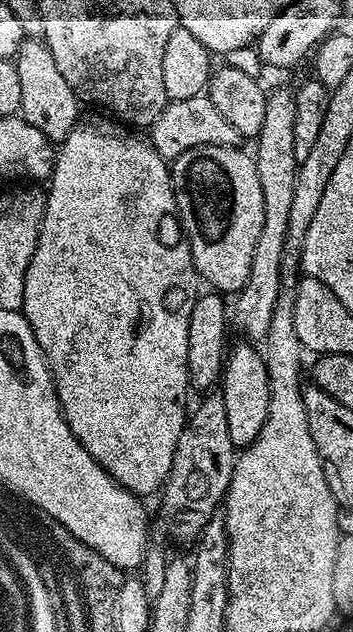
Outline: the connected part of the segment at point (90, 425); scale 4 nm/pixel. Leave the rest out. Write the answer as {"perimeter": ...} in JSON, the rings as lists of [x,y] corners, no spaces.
{"perimeter":[[[98,116],[102,117],[94,117],[91,121],[79,120],[74,130],[57,146],[54,172],[48,178],[50,189],[46,193],[46,214],[42,220],[36,251],[28,263],[24,279],[24,303],[20,312],[32,327],[36,343],[46,356],[46,366],[54,379],[54,394],[58,397],[72,435],[76,435],[84,451],[88,451],[88,455],[92,455],[92,459],[96,459],[96,463],[100,463],[100,467],[108,471],[113,481],[124,486],[128,492],[139,495],[157,494],[166,483],[177,440],[180,439],[188,418],[185,401],[186,389],[191,388],[188,375],[188,319],[192,319],[192,307],[200,295],[200,278],[194,269],[190,244],[186,242],[182,223],[178,220],[168,162],[156,152],[145,136],[137,137],[134,134],[137,132],[109,116]]]}

